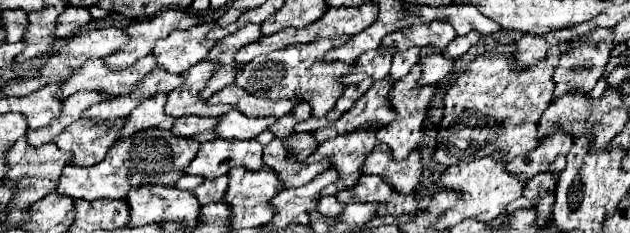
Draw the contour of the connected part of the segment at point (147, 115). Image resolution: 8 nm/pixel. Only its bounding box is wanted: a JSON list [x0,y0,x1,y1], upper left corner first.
[118,95,174,139]

